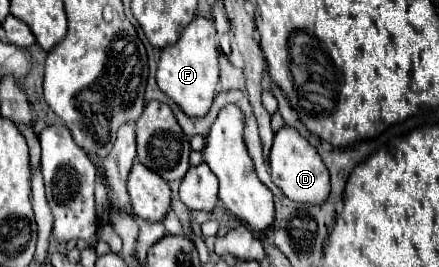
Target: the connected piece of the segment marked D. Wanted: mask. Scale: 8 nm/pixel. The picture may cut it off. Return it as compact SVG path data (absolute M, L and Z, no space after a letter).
M281 127L275 133L275 141L269 153L269 167L271 167L271 177L273 183L293 201L301 203L323 203L329 195L329 171L325 163L321 161L317 149L299 135L297 129L293 127Z

